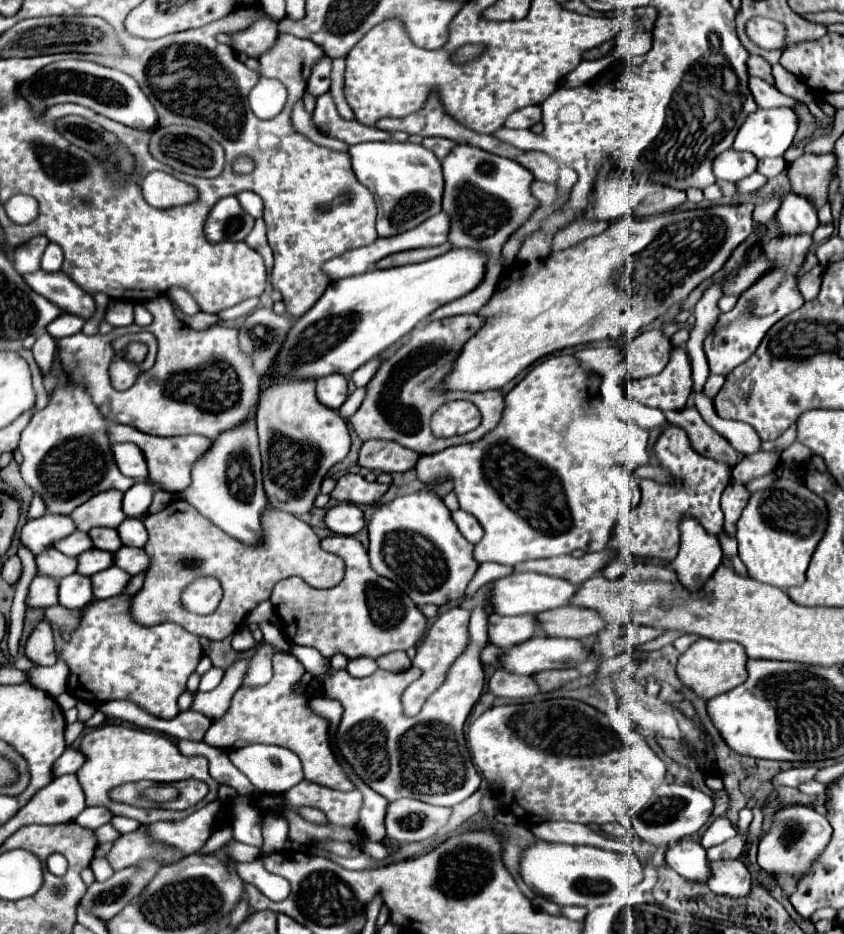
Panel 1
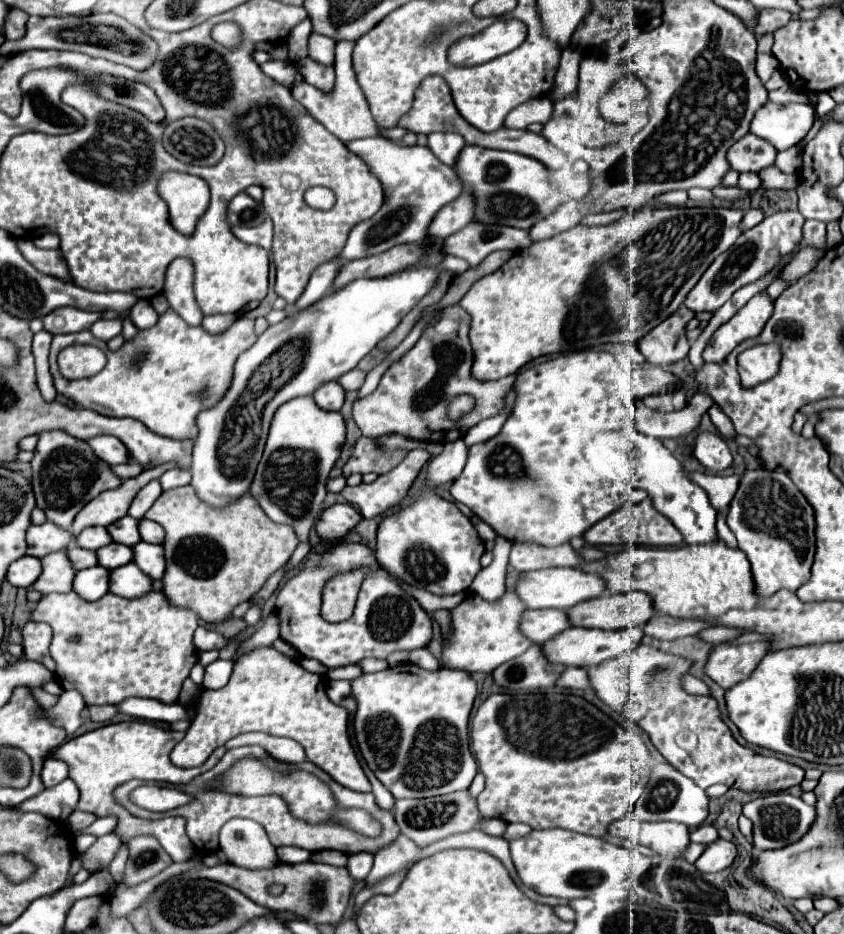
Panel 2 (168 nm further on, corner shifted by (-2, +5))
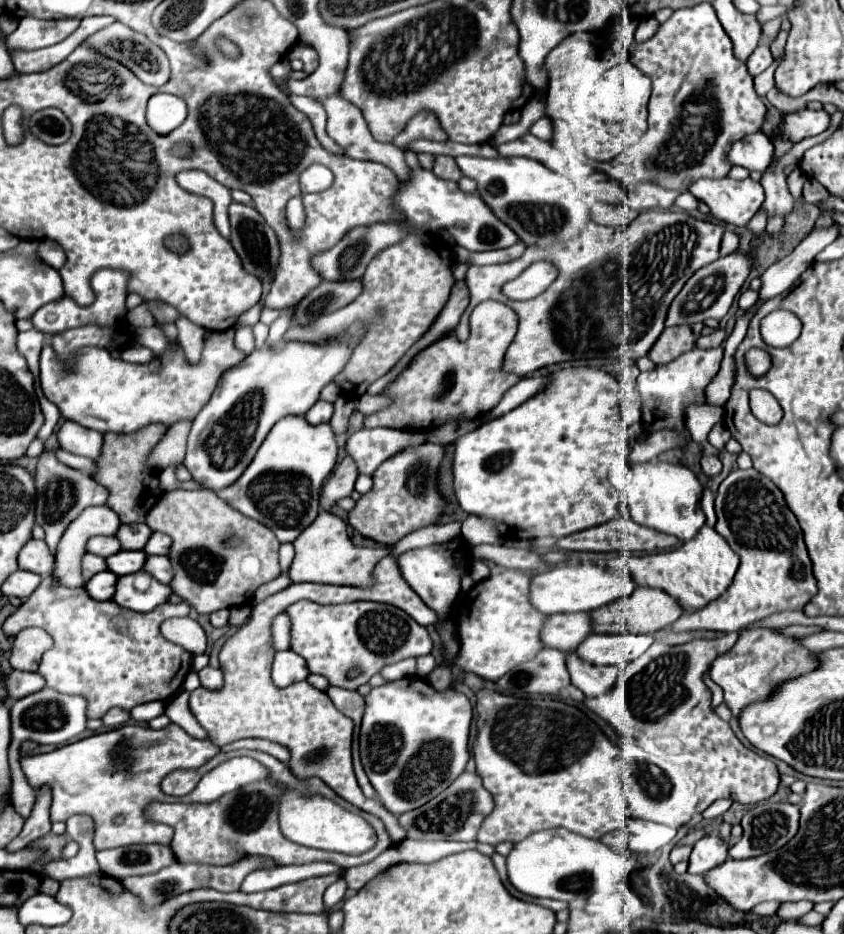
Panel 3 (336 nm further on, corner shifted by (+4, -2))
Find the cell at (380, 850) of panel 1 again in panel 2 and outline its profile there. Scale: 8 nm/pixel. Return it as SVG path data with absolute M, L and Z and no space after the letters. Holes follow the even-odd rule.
M366 852L356 854L356 856L348 856L346 870L348 870L350 878L354 882L362 882L368 876L370 868L372 868L372 860L374 860L374 856L372 854L366 854Z

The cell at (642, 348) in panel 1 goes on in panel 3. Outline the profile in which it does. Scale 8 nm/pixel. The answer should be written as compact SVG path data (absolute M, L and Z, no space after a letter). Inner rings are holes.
M666 327L666 331L658 337L658 343L650 349L648 359L656 365L664 365L690 349L694 349L694 335L690 327Z

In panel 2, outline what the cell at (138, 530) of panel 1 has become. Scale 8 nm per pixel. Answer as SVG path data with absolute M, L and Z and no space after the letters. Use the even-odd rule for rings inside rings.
M142 518L140 522L140 536L144 542L150 542L150 544L162 544L164 542L164 528L152 520L146 520Z

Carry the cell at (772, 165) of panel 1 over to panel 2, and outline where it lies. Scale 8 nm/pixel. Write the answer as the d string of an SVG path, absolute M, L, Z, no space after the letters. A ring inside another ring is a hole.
M792 146L792 148L788 148L788 150L784 150L784 152L778 152L778 156L776 156L776 166L782 170L782 172L798 172L800 170L800 164L802 164L802 160L800 160L800 146Z

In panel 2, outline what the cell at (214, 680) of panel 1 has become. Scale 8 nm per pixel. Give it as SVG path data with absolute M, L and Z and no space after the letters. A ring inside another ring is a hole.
M216 660L216 662L208 664L202 688L212 688L212 690L224 688L228 684L228 680L230 680L232 666L234 666L232 660Z

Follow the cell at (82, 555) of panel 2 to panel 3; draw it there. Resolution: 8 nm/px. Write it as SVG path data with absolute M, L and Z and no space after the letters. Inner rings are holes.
M86 553L82 557L82 577L88 581L92 575L96 575L100 571L106 571L106 559L98 557L98 555Z

